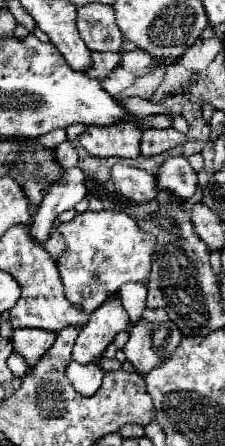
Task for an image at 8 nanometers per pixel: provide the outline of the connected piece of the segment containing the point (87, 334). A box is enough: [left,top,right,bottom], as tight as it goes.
[72,295,130,363]

